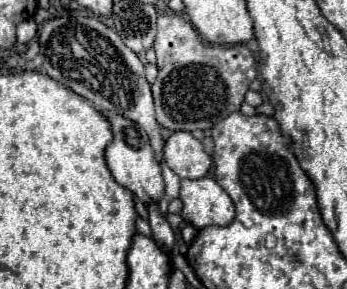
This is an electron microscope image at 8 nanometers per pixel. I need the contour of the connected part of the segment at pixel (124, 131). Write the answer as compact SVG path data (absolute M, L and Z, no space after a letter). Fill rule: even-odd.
M103 112L103 116L109 120L111 130L113 130L113 140L111 144L105 148L105 160L107 166L113 174L113 178L129 188L143 204L151 202L151 198L155 198L155 202L159 202L161 194L163 194L163 176L161 176L161 166L155 162L147 132L133 120L119 116L119 114L111 114L111 112Z

